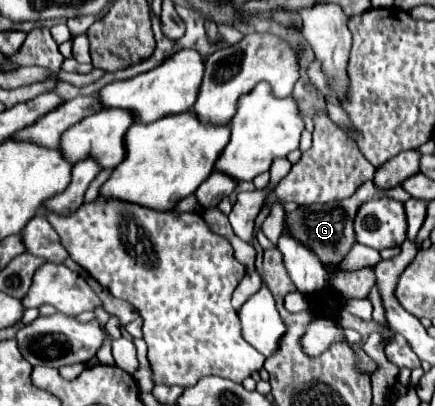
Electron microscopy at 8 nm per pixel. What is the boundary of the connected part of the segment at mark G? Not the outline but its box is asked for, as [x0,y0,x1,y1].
[284,180,376,272]

